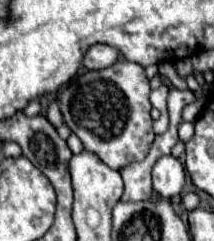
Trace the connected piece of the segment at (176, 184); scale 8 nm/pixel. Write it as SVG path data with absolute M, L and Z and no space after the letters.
M162 155L152 169L152 183L154 183L154 191L164 199L180 195L184 187L182 163L172 155Z

